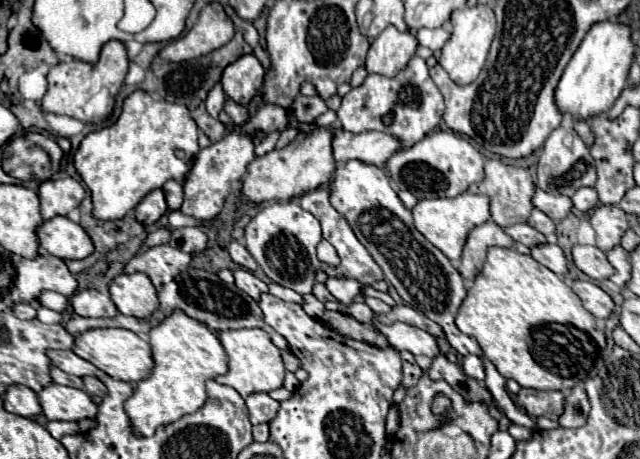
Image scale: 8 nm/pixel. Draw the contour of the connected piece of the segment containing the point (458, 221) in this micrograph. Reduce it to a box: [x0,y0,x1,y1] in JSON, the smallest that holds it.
[412,193,490,261]

